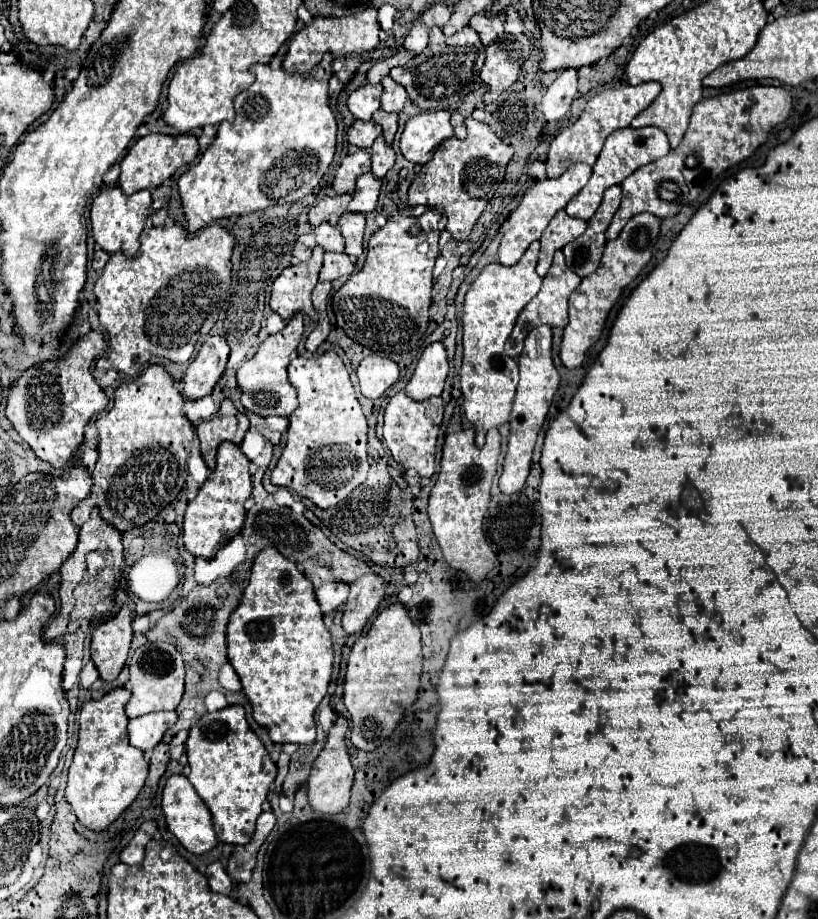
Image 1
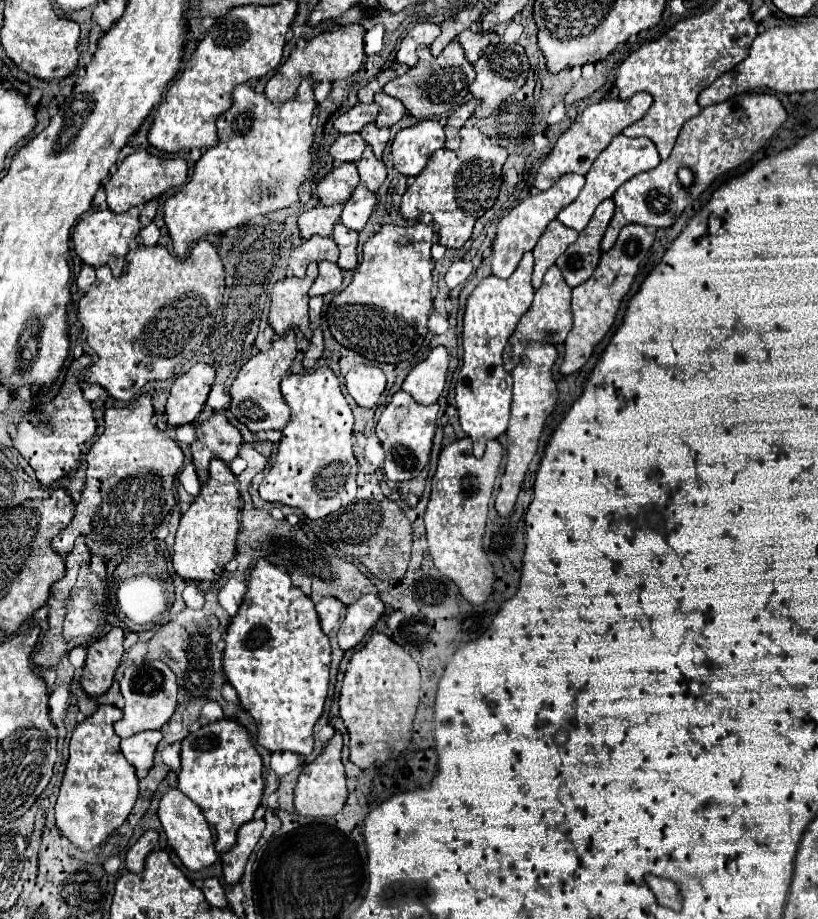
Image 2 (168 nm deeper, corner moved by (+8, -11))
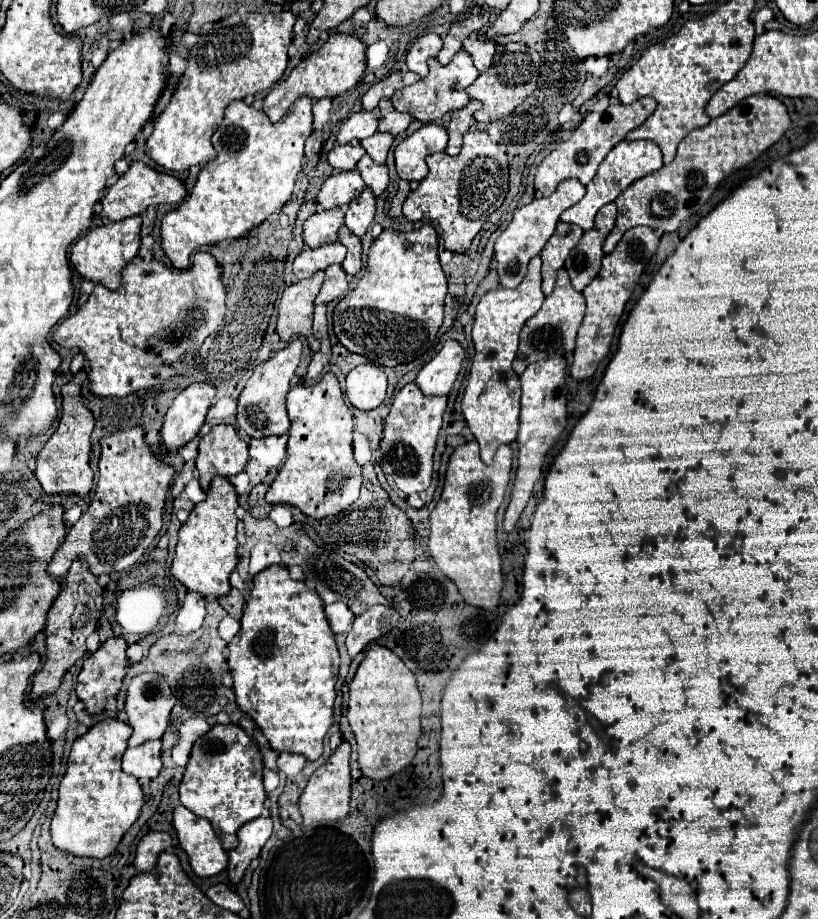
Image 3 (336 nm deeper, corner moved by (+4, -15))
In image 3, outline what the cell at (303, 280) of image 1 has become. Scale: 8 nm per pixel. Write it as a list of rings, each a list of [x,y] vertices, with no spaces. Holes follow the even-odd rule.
[[[315,272],[309,280],[299,280],[283,290],[277,316],[277,334],[281,340],[291,342],[297,336],[305,336],[311,350],[319,350],[319,340],[313,336],[313,300],[321,290],[323,272]]]

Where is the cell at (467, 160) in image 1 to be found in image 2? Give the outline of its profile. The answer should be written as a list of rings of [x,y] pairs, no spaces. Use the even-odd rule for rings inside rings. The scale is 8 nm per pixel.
[[[461,128],[461,146],[457,152],[441,148],[431,154],[423,172],[405,190],[401,198],[401,216],[405,220],[419,220],[439,226],[439,244],[447,248],[461,248],[475,226],[475,220],[489,210],[499,194],[501,166],[507,160],[507,150],[493,144],[491,138],[477,128]]]

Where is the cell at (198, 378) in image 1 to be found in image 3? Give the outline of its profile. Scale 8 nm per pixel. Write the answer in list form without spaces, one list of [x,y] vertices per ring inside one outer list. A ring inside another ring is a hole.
[[[193,382],[183,392],[179,392],[171,408],[167,410],[161,428],[161,442],[169,450],[177,450],[197,436],[205,422],[213,396],[215,386],[211,382]]]

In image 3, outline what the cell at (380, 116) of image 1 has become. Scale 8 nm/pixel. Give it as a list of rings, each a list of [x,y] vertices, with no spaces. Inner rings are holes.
[[[375,132],[371,138],[361,140],[361,146],[367,150],[367,154],[377,162],[377,164],[385,164],[387,152],[393,146],[393,136],[391,134],[383,134],[383,132]]]

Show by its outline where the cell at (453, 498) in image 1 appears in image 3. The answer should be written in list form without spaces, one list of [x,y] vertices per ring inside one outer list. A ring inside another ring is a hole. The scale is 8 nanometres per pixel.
[[[467,442],[449,458],[445,484],[441,498],[431,512],[429,550],[439,570],[451,578],[467,604],[483,610],[495,610],[499,604],[499,592],[503,586],[497,540],[495,540],[495,514],[505,498],[513,464],[513,452],[509,446],[499,446],[491,466],[485,466],[479,458],[479,444]]]

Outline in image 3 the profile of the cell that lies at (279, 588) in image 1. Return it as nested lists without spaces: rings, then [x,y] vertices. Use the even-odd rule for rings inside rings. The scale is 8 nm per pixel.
[[[273,564],[265,568],[253,578],[253,588],[241,618],[241,630],[227,648],[227,664],[233,676],[237,704],[263,730],[271,748],[275,752],[295,752],[307,760],[317,760],[323,754],[323,738],[333,722],[335,682],[339,674],[339,652],[321,598],[311,592],[305,582],[291,580],[285,566]]]

